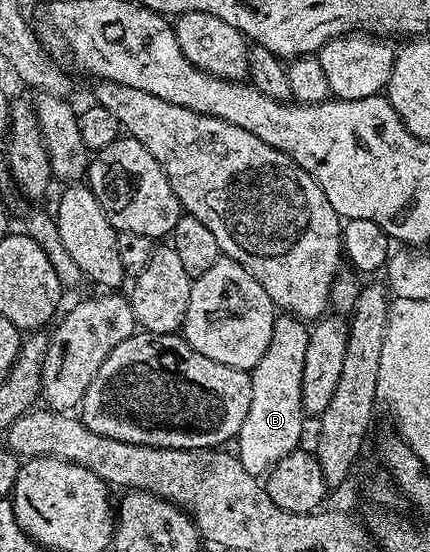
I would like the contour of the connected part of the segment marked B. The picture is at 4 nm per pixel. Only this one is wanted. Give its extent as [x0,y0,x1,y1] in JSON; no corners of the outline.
[237,316,311,475]

